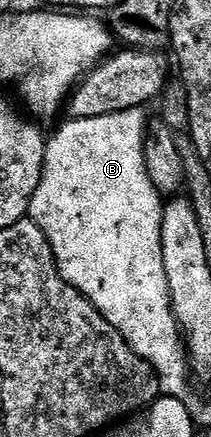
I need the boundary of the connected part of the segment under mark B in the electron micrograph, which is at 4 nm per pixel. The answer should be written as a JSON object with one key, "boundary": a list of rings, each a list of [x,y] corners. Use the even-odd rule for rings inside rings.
{"boundary":[[[143,108],[127,109],[114,115],[98,115],[94,119],[65,120],[65,125],[53,137],[47,138],[42,179],[32,196],[28,217],[42,227],[66,283],[90,299],[106,323],[130,343],[138,356],[151,363],[160,381],[161,394],[188,403],[192,397],[193,374],[180,324],[172,313],[170,287],[162,261],[165,202],[154,183],[150,183],[150,175],[146,175],[144,112]]]}

